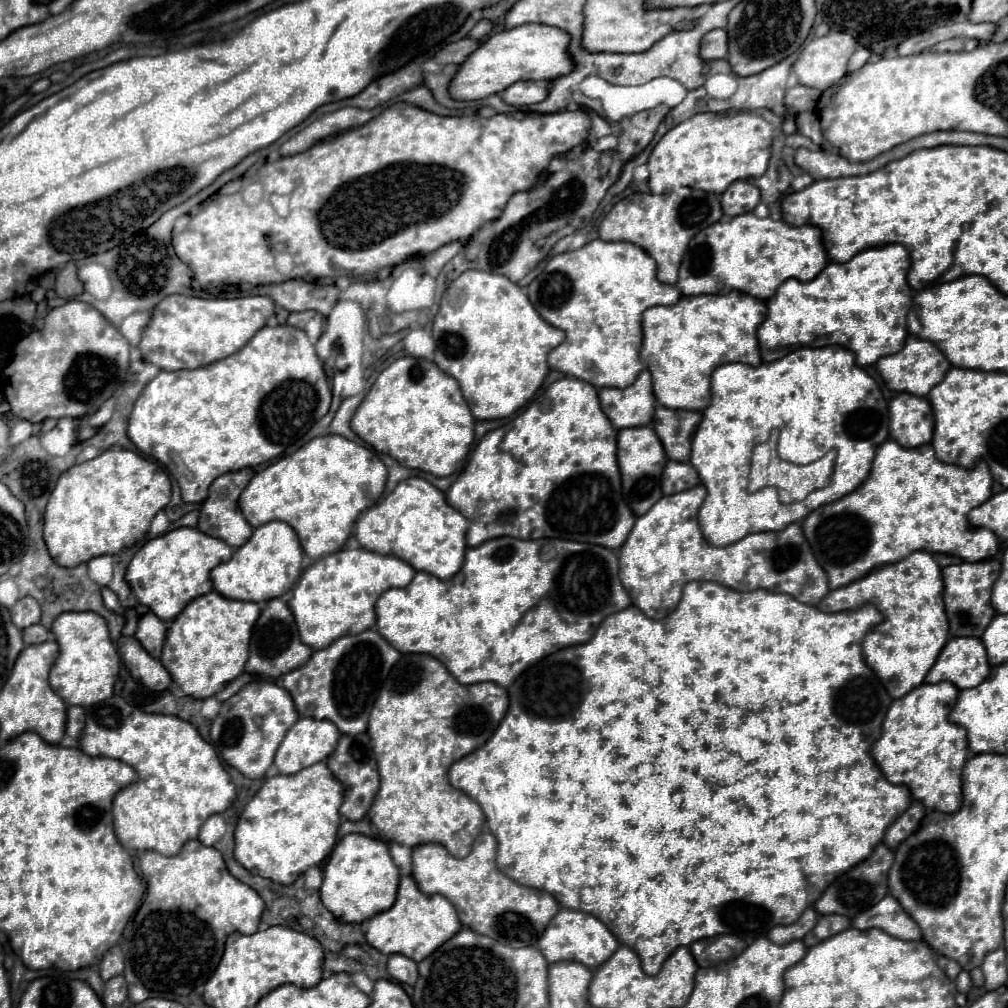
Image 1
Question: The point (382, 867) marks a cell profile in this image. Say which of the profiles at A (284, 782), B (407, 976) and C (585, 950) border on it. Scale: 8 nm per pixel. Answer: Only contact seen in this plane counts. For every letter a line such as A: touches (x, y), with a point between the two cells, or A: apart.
A: touches (328, 856)
B: apart
C: apart

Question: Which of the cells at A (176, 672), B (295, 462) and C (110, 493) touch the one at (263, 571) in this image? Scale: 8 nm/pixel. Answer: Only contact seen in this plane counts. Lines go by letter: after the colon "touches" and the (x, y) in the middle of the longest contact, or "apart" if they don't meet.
A: touches (236, 599)
B: touches (290, 527)
C: apart

